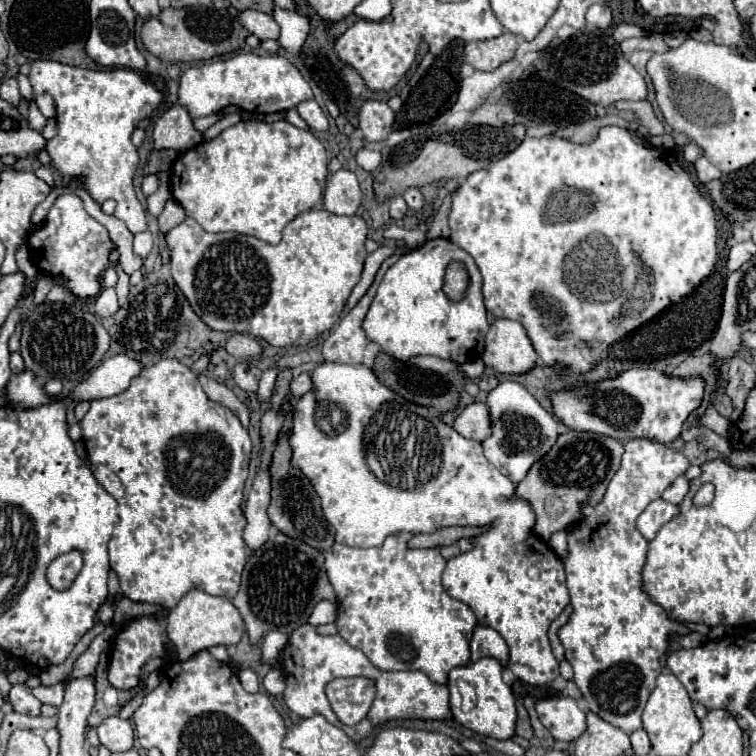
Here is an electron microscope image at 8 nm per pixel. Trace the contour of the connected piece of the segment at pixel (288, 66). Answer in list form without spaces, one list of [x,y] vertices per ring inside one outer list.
[[[238,53],[226,57],[214,57],[196,67],[190,67],[180,77],[178,103],[188,109],[192,119],[212,115],[228,105],[236,105],[248,113],[264,115],[274,111],[286,111],[298,107],[298,103],[312,99],[312,89],[300,71],[280,55],[260,55],[260,53]]]

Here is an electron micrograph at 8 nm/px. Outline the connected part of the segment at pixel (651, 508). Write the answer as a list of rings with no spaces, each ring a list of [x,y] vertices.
[[[656,499],[640,513],[640,517],[636,521],[636,527],[644,535],[644,539],[652,541],[656,537],[656,533],[660,531],[660,527],[676,515],[678,515],[678,505],[672,505],[664,499]]]

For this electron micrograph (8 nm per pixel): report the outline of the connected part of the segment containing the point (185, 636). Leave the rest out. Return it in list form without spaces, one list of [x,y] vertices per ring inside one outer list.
[[[200,589],[188,591],[180,603],[168,613],[168,637],[176,645],[179,661],[186,661],[188,657],[196,655],[202,649],[210,649],[214,645],[236,645],[244,635],[244,621],[240,611],[232,605],[226,597],[214,597]]]

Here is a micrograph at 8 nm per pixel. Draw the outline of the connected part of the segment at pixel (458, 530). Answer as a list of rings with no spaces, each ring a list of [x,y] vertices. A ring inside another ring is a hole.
[[[444,527],[432,535],[426,533],[418,533],[408,541],[410,549],[418,549],[418,547],[444,547],[444,545],[452,545],[462,537],[476,537],[480,533],[484,533],[488,527]]]

